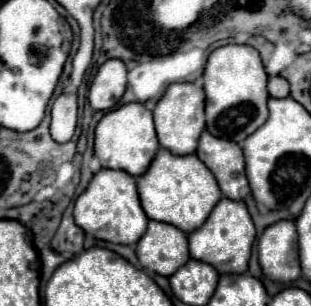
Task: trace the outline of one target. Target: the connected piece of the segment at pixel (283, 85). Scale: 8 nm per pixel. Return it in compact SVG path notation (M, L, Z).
M273 76L273 78L269 78L267 90L269 90L269 96L273 96L273 98L287 98L289 96L289 82L281 76Z

